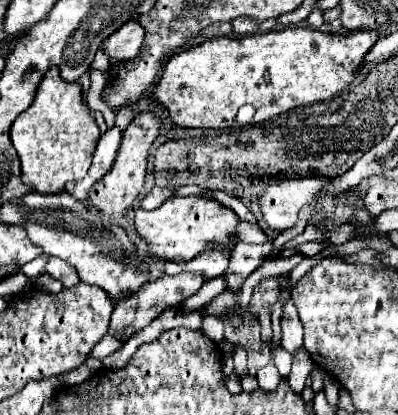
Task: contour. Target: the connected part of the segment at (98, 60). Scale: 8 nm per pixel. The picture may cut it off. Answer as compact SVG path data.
M102 46L98 49L90 68L97 68L107 72L110 67L110 58L104 53Z

